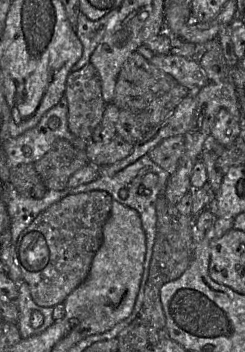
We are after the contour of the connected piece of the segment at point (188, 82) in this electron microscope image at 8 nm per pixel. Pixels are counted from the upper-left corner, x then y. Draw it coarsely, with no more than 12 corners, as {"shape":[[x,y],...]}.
{"shape":[[154,55],[149,62],[190,91],[209,83],[197,58]]}

